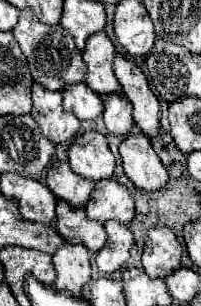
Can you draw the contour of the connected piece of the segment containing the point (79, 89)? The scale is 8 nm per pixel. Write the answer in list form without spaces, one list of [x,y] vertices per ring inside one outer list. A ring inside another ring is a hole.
[[[75,83],[63,91],[63,107],[77,119],[97,119],[103,113],[103,97],[85,83]]]

